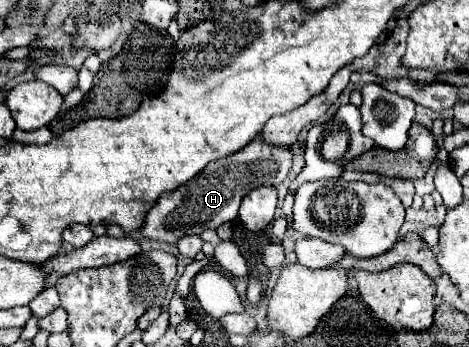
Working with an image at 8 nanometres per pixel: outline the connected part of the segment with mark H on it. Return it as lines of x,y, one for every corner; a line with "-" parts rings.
261,138
251,140
239,152
207,164
187,184
159,196
157,204
145,212
145,220
139,228
139,236
157,240
163,244
177,244
181,236
203,234
209,228
217,228
223,222
237,220
237,210
247,192
257,186
277,186
285,180
291,168
291,152
287,148
275,148

